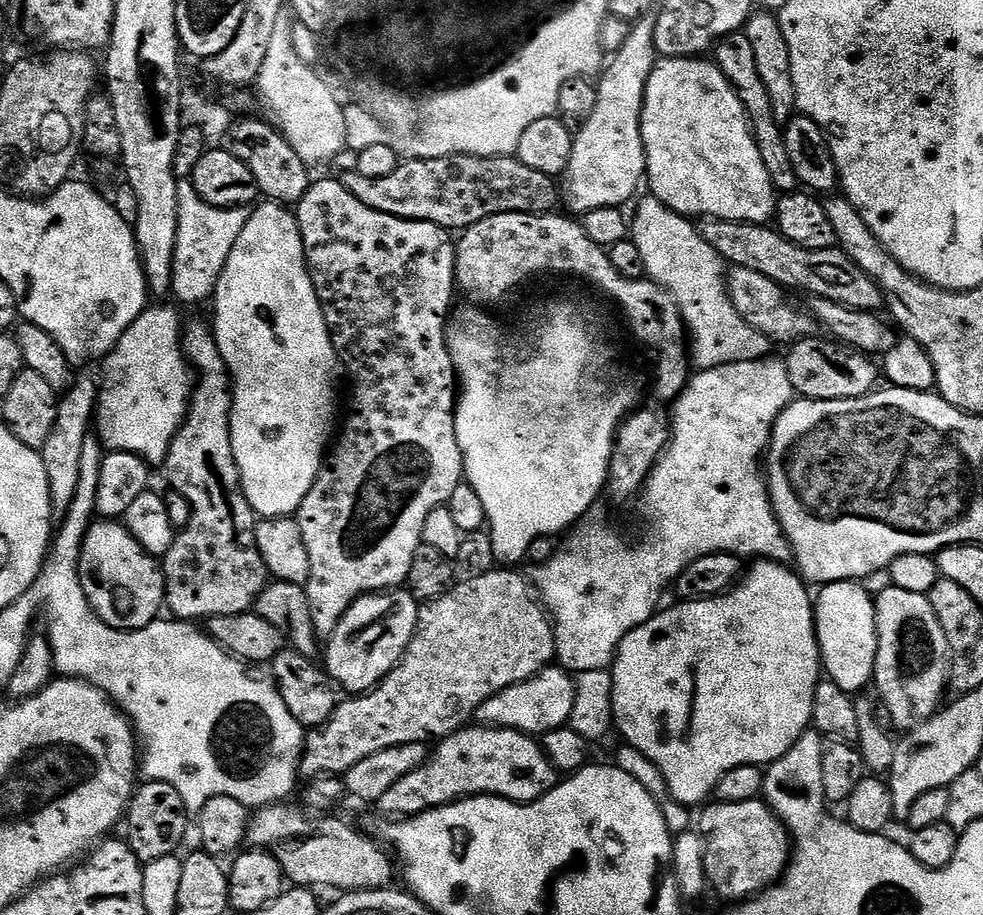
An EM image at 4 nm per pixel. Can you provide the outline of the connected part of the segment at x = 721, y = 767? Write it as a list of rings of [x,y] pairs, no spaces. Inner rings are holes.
[[[757,559],[756,564],[752,569],[743,573],[742,579],[737,583],[736,587],[725,592],[722,596],[711,596],[705,600],[686,600],[683,602],[676,602],[673,608],[665,607],[663,610],[657,611],[655,616],[652,616],[644,624],[639,624],[636,629],[630,634],[626,634],[626,638],[618,646],[616,651],[616,659],[612,661],[611,673],[613,678],[613,721],[615,731],[620,731],[624,735],[623,743],[629,748],[638,750],[642,754],[646,754],[646,758],[650,758],[650,762],[654,762],[654,766],[658,766],[658,770],[662,770],[662,778],[665,779],[666,786],[669,788],[669,794],[678,803],[685,806],[693,806],[692,804],[703,805],[715,793],[718,782],[722,778],[722,774],[726,774],[730,770],[734,770],[743,764],[758,764],[767,766],[773,764],[778,758],[782,758],[789,750],[790,746],[794,746],[794,742],[798,742],[798,738],[802,738],[802,734],[809,731],[812,724],[812,711],[814,710],[814,694],[816,688],[822,679],[822,665],[820,662],[820,647],[816,641],[816,614],[814,611],[814,600],[810,595],[808,596],[809,585],[791,567],[776,563],[775,560],[761,560]]]

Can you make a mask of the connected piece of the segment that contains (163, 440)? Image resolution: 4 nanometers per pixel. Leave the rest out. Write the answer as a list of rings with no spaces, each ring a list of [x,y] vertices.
[[[149,307],[136,321],[122,334],[122,338],[116,343],[110,355],[104,357],[102,361],[104,367],[104,381],[101,379],[98,384],[98,403],[96,405],[96,414],[94,417],[94,432],[100,435],[100,440],[105,444],[108,452],[129,452],[141,458],[150,466],[163,465],[166,454],[170,450],[170,442],[176,431],[184,424],[184,417],[188,414],[188,406],[192,398],[192,389],[194,387],[194,376],[190,371],[190,365],[184,358],[184,349],[182,347],[182,319],[172,308]]]

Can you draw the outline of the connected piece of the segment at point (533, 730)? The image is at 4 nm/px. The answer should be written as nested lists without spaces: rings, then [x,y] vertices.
[[[549,666],[534,674],[526,682],[518,682],[482,702],[476,712],[475,723],[489,728],[509,728],[525,732],[530,737],[543,737],[545,732],[565,727],[574,710],[576,682],[573,673],[559,666]]]

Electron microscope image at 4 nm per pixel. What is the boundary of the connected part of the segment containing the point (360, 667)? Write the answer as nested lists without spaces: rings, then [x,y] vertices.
[[[407,590],[374,592],[371,596],[358,598],[342,614],[332,636],[327,637],[328,649],[324,652],[323,667],[329,677],[348,694],[371,692],[400,663],[408,651],[416,633],[420,604]]]

